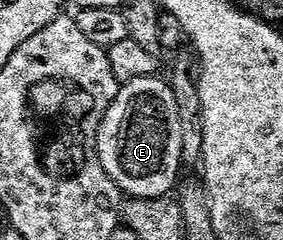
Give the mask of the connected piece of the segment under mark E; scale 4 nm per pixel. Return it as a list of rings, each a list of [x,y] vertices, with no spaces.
[[[150,77],[147,79],[136,79],[130,83],[124,84],[121,91],[115,97],[115,101],[104,111],[100,116],[101,124],[97,127],[97,151],[95,151],[95,158],[101,162],[103,169],[107,173],[107,177],[111,177],[111,181],[115,181],[115,185],[126,196],[134,199],[164,199],[178,186],[179,178],[177,174],[183,168],[183,160],[181,154],[183,153],[183,137],[179,133],[179,113],[175,109],[175,97],[173,96],[172,86],[168,82],[165,83],[161,77]]]

